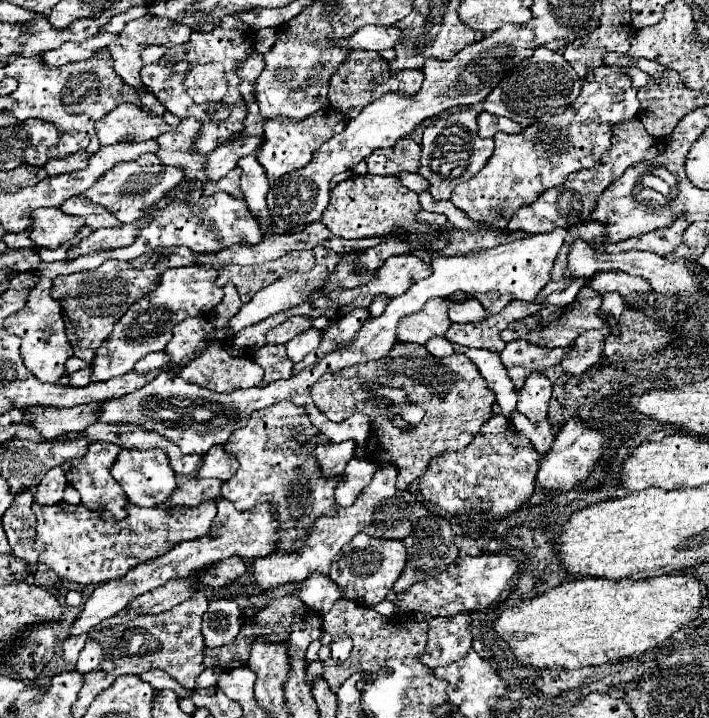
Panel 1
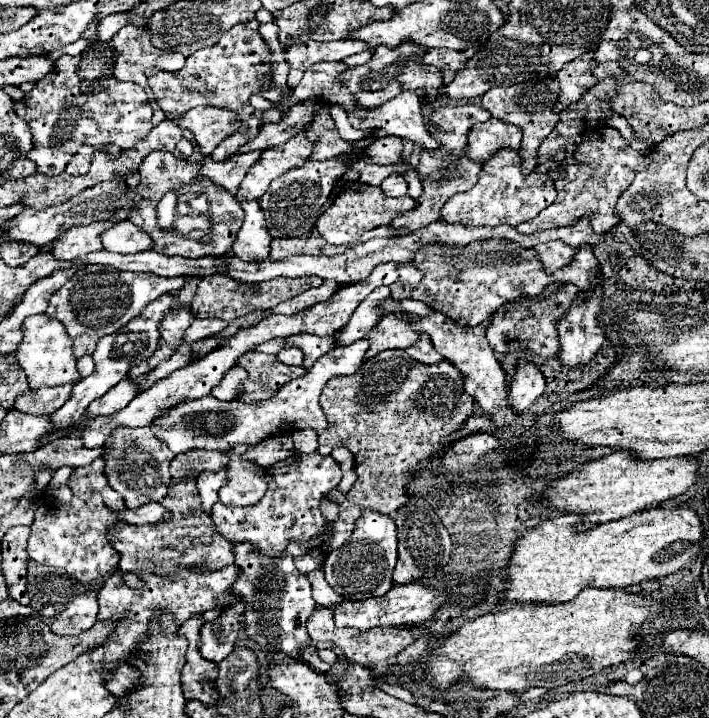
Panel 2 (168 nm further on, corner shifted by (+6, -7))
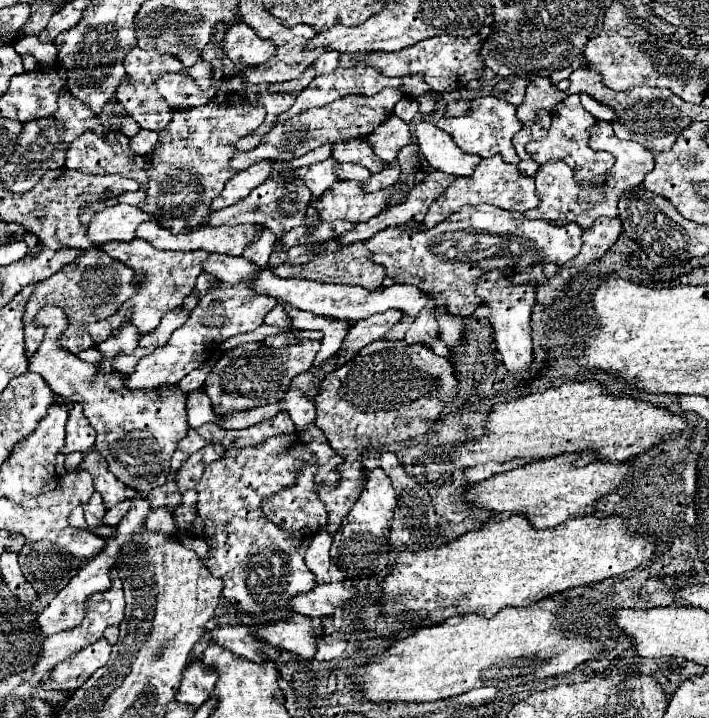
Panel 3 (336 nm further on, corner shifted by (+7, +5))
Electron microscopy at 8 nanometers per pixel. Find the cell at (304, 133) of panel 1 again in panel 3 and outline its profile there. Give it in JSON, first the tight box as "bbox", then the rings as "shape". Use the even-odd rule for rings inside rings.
{"bbox":[210,162,272,212],"shape":[[[260,162],[260,164],[254,164],[252,168],[248,170],[242,170],[238,172],[236,176],[232,176],[228,180],[228,184],[224,186],[224,190],[212,200],[210,204],[210,210],[216,212],[216,210],[222,210],[226,206],[232,206],[236,204],[238,200],[242,200],[244,196],[248,196],[256,186],[260,186],[272,172],[272,162]]]}

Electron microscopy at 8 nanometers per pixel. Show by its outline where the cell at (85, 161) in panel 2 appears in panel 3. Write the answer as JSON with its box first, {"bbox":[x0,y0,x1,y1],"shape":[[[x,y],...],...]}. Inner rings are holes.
{"bbox":[66,132,146,184],"shape":[[[86,132],[84,136],[76,138],[72,142],[72,148],[68,148],[68,156],[66,156],[66,168],[84,172],[84,174],[98,174],[98,176],[106,176],[106,174],[122,174],[126,178],[132,178],[140,184],[146,184],[146,162],[142,156],[132,154],[130,146],[128,146],[128,138],[122,132],[116,134],[108,134],[108,136],[98,136],[94,132]]]}

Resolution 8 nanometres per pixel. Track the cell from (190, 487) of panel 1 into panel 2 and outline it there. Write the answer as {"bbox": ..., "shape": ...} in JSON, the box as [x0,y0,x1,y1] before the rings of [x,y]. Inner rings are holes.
{"bbox":[125,502,171,526],"shape":[[[157,502],[145,504],[137,510],[125,510],[125,522],[127,524],[143,526],[143,524],[161,524],[167,520],[171,520],[171,514],[167,512],[167,508],[161,508],[161,504],[157,504]]]}

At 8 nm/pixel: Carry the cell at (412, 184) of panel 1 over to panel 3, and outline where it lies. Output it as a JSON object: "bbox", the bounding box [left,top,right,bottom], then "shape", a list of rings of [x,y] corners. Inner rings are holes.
{"bbox":[364,164,400,192],"shape":[[[390,164],[386,170],[378,172],[378,174],[372,174],[368,182],[364,182],[364,190],[366,192],[376,192],[376,190],[382,190],[382,188],[388,188],[392,184],[396,184],[400,178],[400,166],[398,164]]]}

